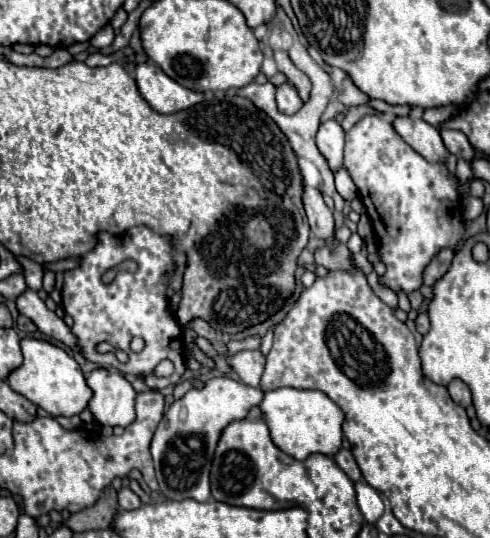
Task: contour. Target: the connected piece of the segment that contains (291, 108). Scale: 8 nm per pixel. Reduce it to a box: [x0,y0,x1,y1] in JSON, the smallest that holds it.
[277,82,303,114]

